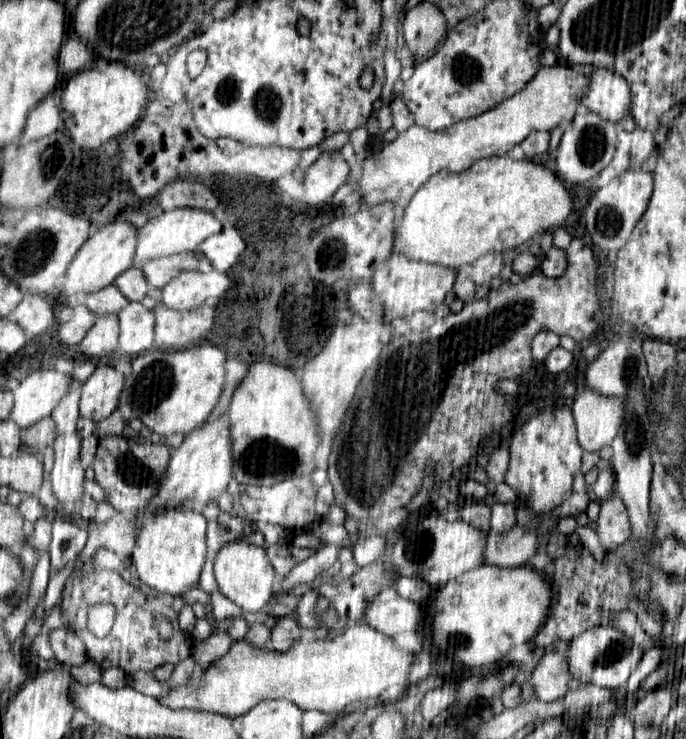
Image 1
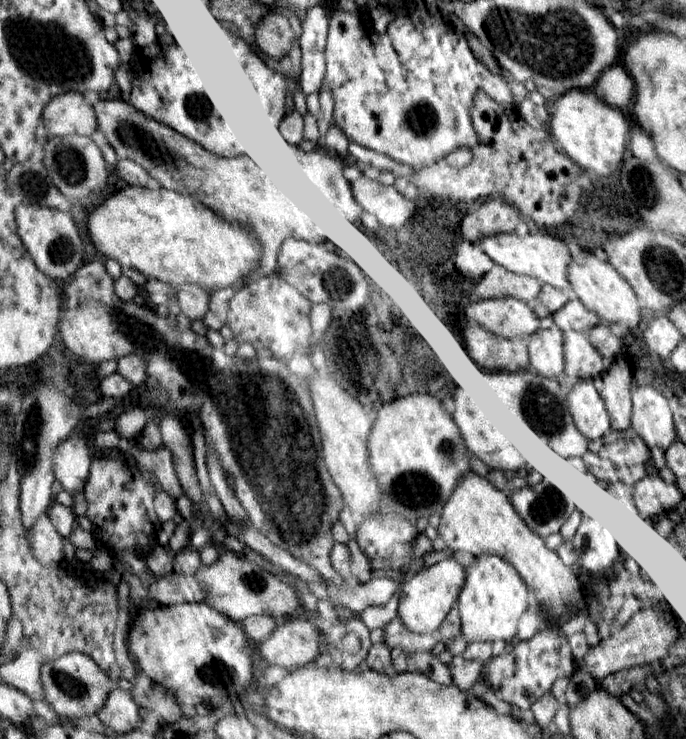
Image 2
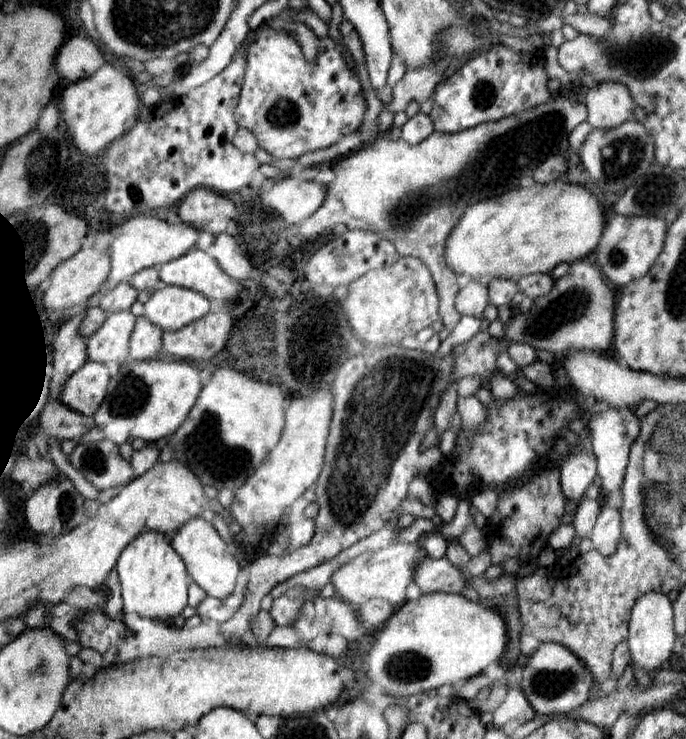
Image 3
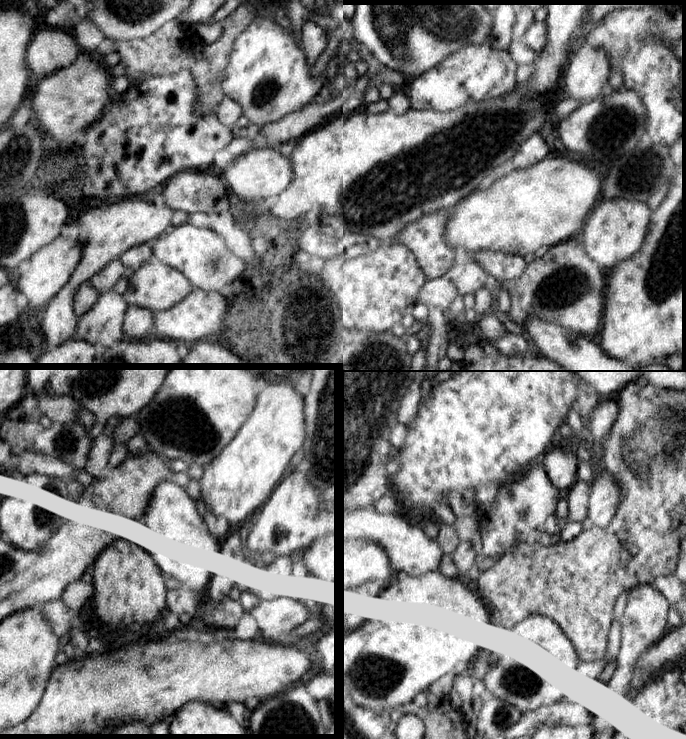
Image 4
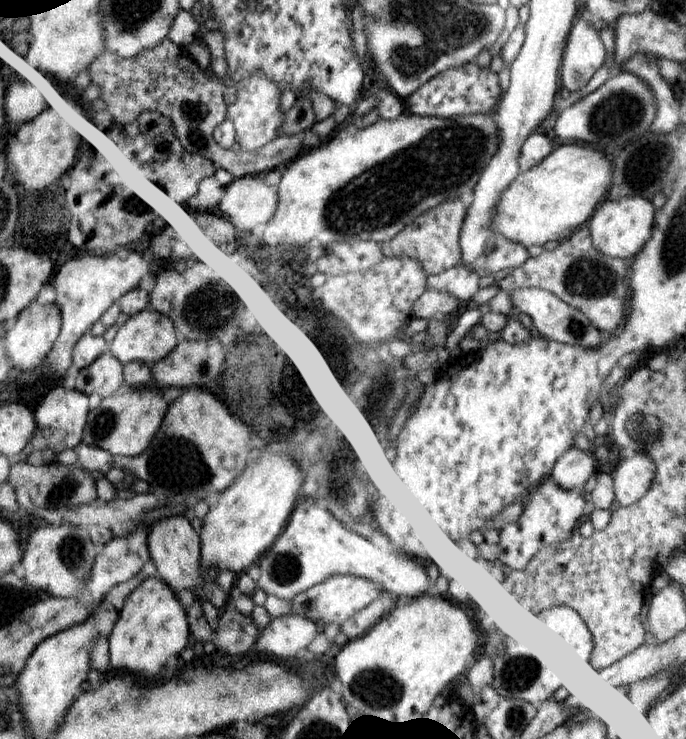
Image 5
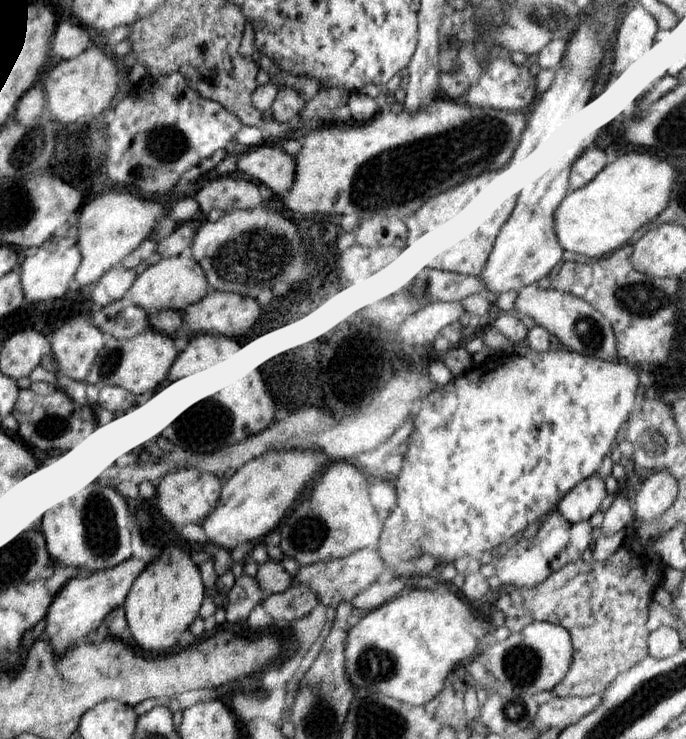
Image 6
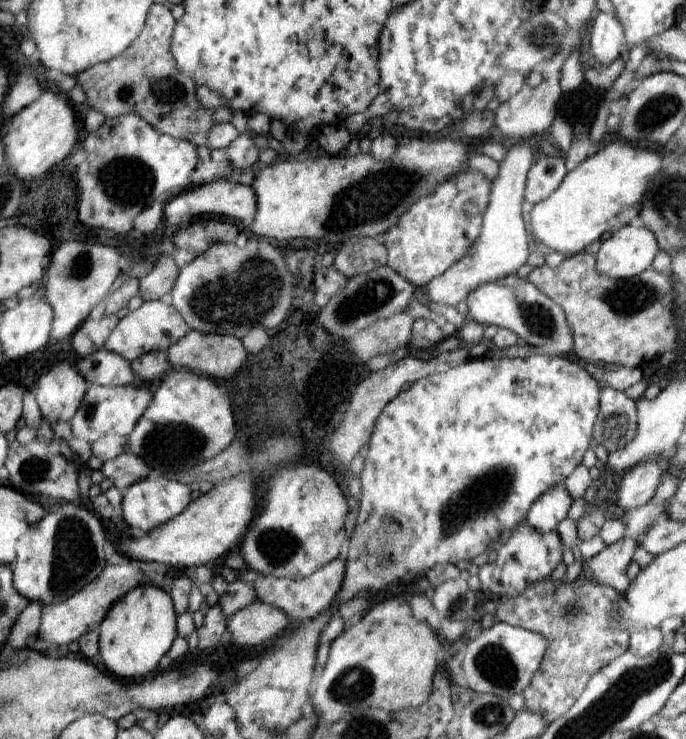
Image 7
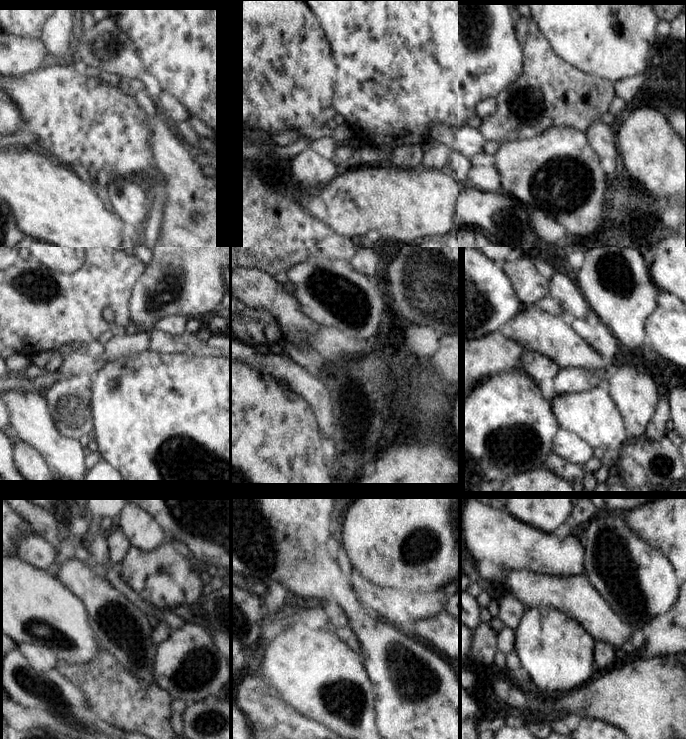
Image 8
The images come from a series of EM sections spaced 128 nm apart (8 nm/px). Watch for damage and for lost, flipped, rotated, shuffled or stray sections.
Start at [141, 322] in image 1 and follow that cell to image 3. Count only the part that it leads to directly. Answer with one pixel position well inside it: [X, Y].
[146, 343]

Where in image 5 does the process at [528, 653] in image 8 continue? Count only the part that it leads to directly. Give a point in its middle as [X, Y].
[154, 626]

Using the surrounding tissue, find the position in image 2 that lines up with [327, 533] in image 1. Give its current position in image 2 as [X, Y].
[340, 565]

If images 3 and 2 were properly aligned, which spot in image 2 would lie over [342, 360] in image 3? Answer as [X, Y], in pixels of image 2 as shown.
[319, 381]

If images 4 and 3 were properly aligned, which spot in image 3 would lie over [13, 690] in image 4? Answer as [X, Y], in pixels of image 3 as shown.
[37, 694]

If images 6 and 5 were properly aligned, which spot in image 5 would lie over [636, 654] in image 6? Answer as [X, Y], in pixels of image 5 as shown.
[644, 629]

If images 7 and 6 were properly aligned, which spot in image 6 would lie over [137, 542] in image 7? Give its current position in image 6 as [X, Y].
[165, 525]

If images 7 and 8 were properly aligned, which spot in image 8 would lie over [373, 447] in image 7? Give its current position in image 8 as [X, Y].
[315, 437]

